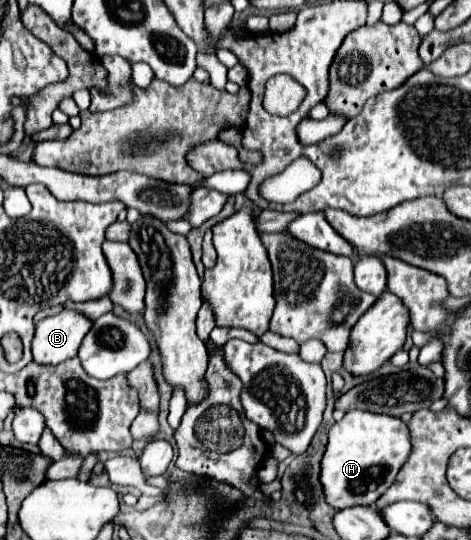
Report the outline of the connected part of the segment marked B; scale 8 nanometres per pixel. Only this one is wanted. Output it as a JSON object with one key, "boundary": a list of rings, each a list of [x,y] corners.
{"boundary":[[[62,310],[60,314],[44,318],[38,322],[32,340],[34,360],[40,364],[60,364],[74,358],[90,326],[92,322],[76,310]]]}

